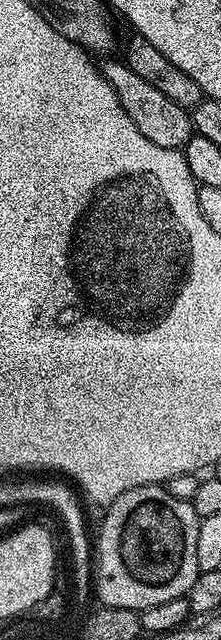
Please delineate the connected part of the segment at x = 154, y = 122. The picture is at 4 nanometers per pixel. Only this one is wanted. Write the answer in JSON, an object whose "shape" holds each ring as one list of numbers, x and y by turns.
{"shape":[[124,61,101,62,99,66,101,75,111,84,115,96,119,96,119,104,123,104,123,112,131,116,131,124,151,140,151,144,159,144,159,148,171,148,172,150,181,150,187,144,187,140,192,138,195,131,193,129,193,120,190,111,179,108,175,100,163,96,159,88,147,84,143,76,131,72,131,68,125,65]]}

